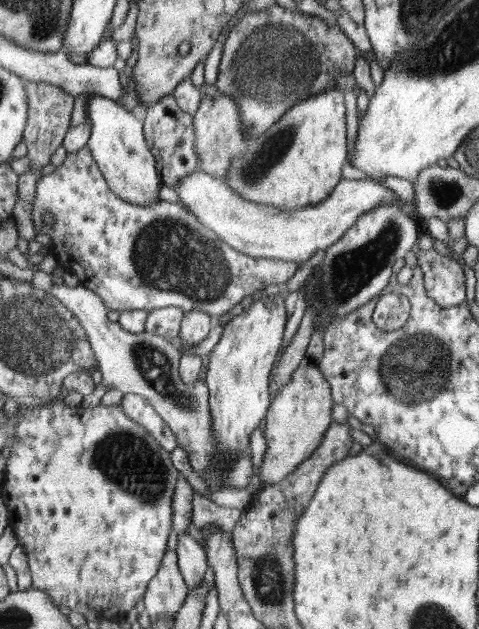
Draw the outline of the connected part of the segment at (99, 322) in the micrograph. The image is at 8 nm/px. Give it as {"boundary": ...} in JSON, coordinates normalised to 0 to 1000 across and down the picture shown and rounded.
{"boundary":[[[111,452],[106,471],[115,471],[140,493],[148,493],[165,515],[173,518],[190,556],[198,560],[198,572],[211,591],[211,610],[223,617],[244,617],[261,626],[290,626],[299,630],[315,649],[349,671],[349,677],[365,687],[365,696],[374,700],[374,712],[390,722],[395,741],[407,754],[424,757],[432,744],[445,734],[445,668],[436,658],[436,620],[432,610],[403,610],[390,614],[374,598],[374,569],[378,560],[365,547],[344,541],[340,534],[319,534],[299,528],[273,531],[261,521],[253,521],[244,512],[223,509],[223,486],[215,477],[173,458],[140,458],[132,452]]]}

